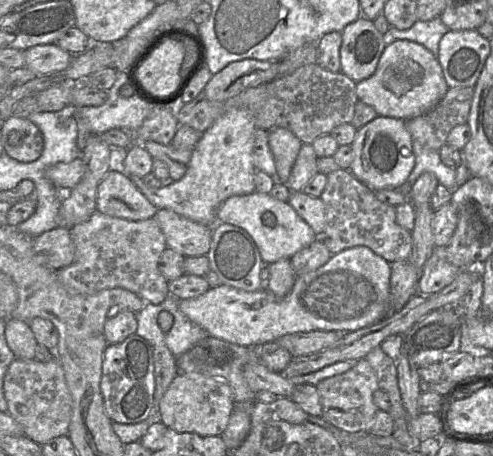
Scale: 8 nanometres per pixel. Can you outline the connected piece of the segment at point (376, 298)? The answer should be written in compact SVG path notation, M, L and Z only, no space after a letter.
M355 246L345 249L339 253L333 254L328 262L318 268L317 270L296 276L293 288L291 292L282 300L277 300L265 287L254 292L246 292L227 285L221 285L219 287L209 289L205 294L186 300L179 300L179 311L184 314L190 321L203 328L209 336L236 344L244 347L257 347L261 345L276 341L278 338L292 333L298 332L310 332L315 330L324 331L339 331L350 332L359 330L364 327L372 326L382 320L391 311L391 299L390 299L390 276L391 276L391 263L386 261L381 256L375 254L371 249L365 246Z

